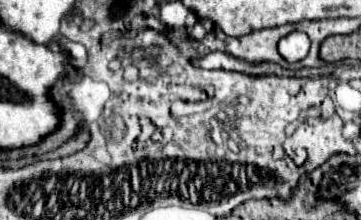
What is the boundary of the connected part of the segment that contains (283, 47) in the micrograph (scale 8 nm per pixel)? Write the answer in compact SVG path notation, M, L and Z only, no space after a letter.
M295 30L295 32L291 32L291 34L287 34L285 38L279 40L277 50L287 62L299 62L299 60L303 60L307 56L309 46L311 46L309 36L305 32Z

